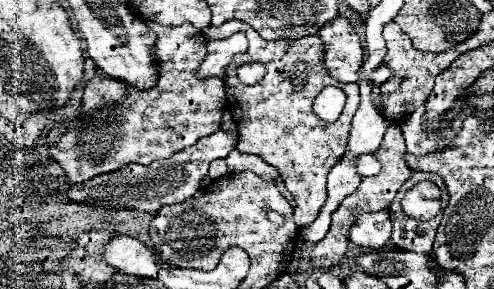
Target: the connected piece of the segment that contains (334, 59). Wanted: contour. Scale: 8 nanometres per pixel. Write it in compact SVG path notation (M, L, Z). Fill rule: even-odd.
M338 16L320 28L318 38L324 42L324 66L328 66L328 74L338 82L358 82L364 50L352 24L344 16Z

